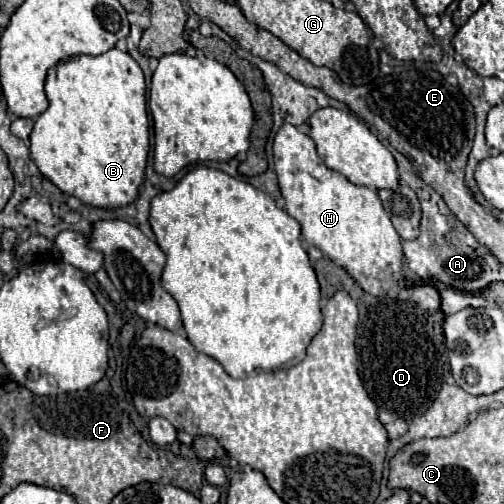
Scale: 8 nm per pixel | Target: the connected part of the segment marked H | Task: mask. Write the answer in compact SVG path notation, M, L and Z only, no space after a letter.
M291 124L281 126L279 132L275 134L273 162L275 162L275 172L279 178L279 190L281 190L281 196L285 198L285 210L291 218L295 218L301 224L301 240L309 246L317 246L329 260L333 260L337 266L345 268L365 292L369 292L373 296L405 298L405 288L401 288L401 282L403 282L401 240L387 216L377 192L371 188L365 188L365 186L355 186L343 174L327 168L315 152L315 142Z

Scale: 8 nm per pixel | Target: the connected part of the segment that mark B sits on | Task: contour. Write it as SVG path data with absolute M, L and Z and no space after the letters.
M111 48L101 56L75 56L49 68L45 78L45 94L49 108L35 120L31 140L31 158L41 174L45 174L61 192L99 208L127 206L137 198L139 184L145 176L149 154L149 118L145 102L145 80L139 64L119 48Z

